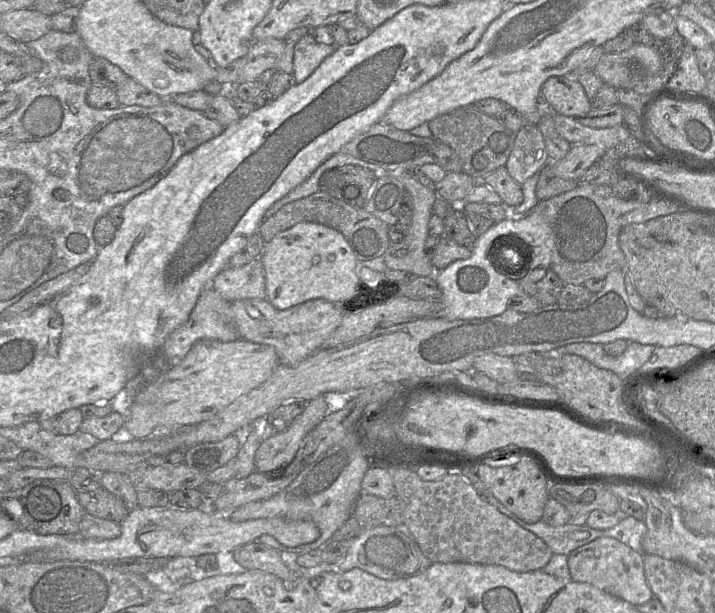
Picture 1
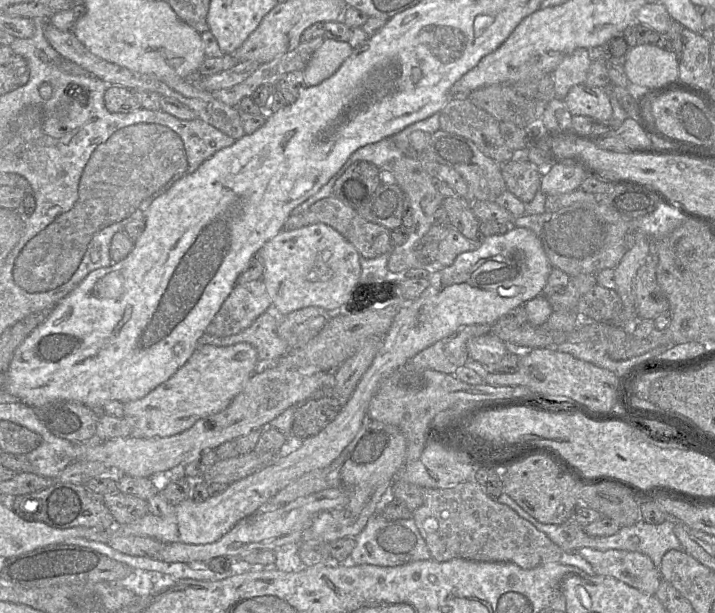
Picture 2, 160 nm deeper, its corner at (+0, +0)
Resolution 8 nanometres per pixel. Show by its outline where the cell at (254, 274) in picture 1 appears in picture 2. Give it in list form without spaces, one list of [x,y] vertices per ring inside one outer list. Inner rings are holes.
[[[262,279],[235,285],[206,332],[216,337],[237,334],[268,310],[272,302]]]

